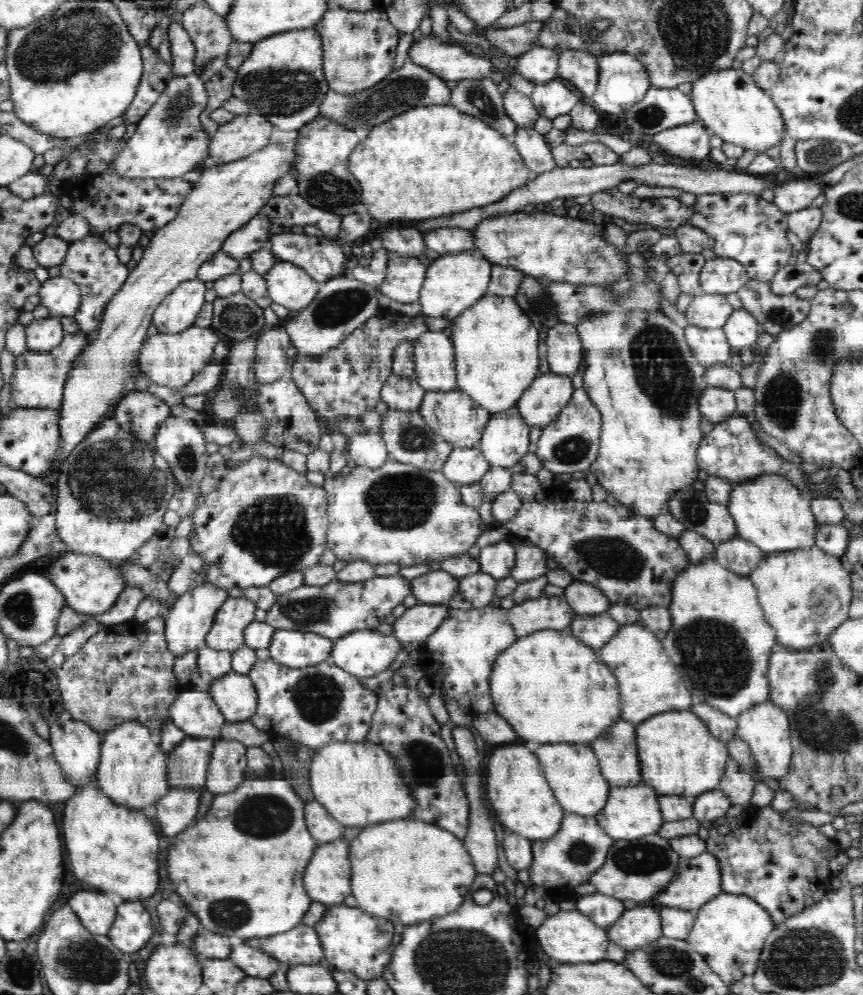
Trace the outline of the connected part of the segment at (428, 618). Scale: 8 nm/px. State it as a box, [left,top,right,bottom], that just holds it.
[392,602,448,644]

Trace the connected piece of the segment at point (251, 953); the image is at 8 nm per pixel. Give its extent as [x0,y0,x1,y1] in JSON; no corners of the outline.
[230,943,280,978]

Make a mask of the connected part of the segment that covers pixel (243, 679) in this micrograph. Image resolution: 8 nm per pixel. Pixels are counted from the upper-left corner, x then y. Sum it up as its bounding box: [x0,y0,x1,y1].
[208,672,258,722]

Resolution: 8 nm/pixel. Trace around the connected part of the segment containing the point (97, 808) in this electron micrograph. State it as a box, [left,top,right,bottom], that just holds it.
[62,786,158,900]

